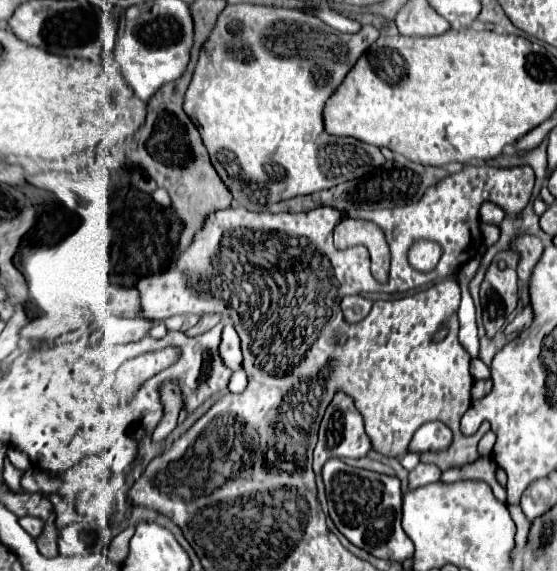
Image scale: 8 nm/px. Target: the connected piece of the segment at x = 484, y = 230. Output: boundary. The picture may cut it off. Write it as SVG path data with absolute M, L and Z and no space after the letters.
M481 222L481 234L483 234L483 240L485 240L485 244L487 246L491 246L491 244L495 244L497 242L497 238L499 238L499 228L497 226L489 226L489 224L485 224L485 222Z

